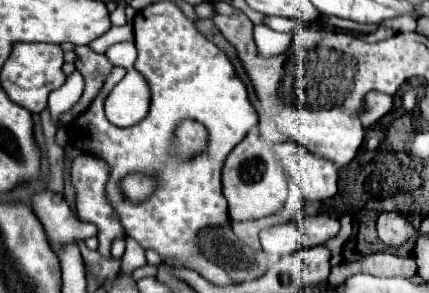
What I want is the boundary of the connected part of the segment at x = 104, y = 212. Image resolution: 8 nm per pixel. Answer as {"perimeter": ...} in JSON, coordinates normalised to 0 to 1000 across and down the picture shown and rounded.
{"perimeter":[[[191,526],[172,539],[166,567],[166,614],[177,648],[177,717],[179,734],[191,754],[219,761],[228,788],[226,809],[233,823],[228,857],[238,870],[256,870],[256,836],[270,809],[289,809],[289,782],[280,761],[275,727],[266,720],[266,706],[256,700],[252,672],[247,672],[247,618],[256,604],[256,570],[233,543],[212,526]]]}

